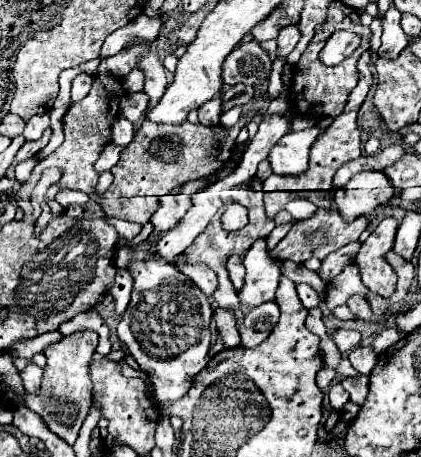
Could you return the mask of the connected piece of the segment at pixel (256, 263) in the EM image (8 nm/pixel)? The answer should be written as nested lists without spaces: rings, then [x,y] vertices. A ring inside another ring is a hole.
[[[264,240],[256,242],[244,256],[246,282],[240,290],[240,302],[248,306],[260,306],[274,300],[274,292],[280,282],[280,266],[264,250]]]

